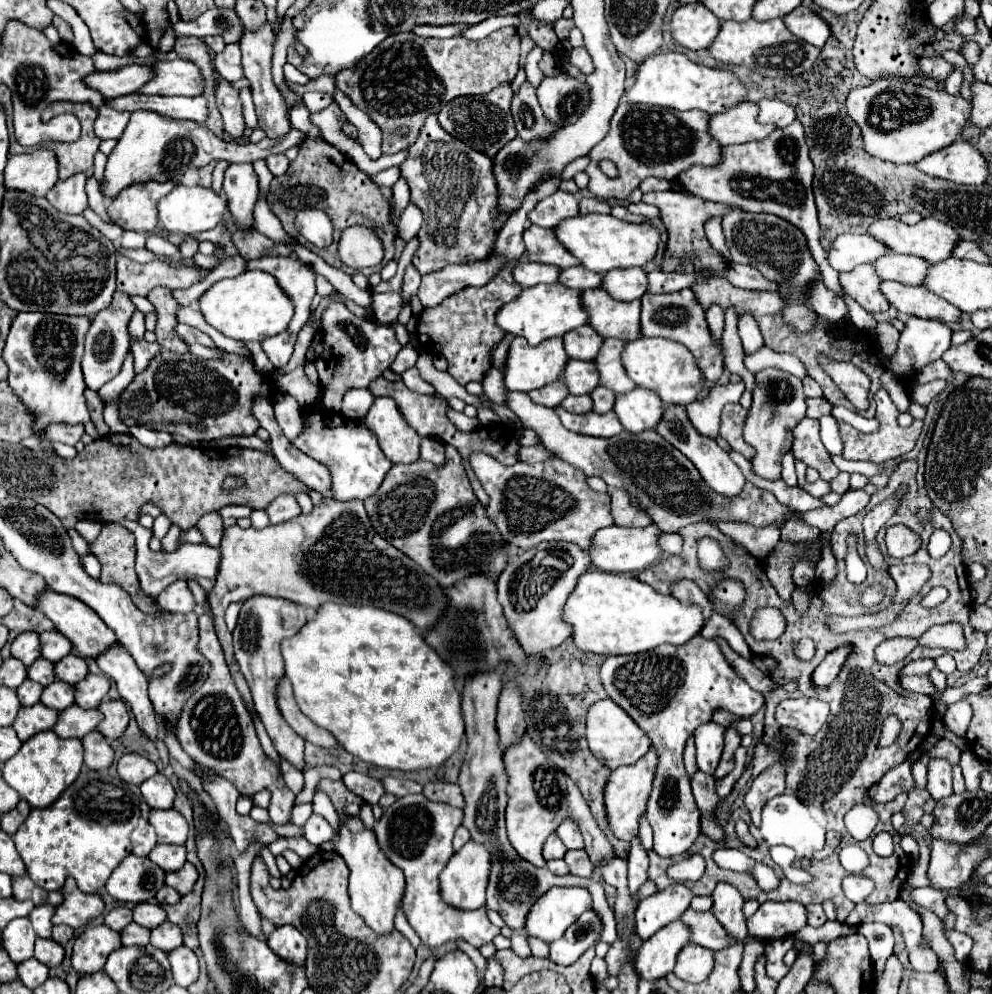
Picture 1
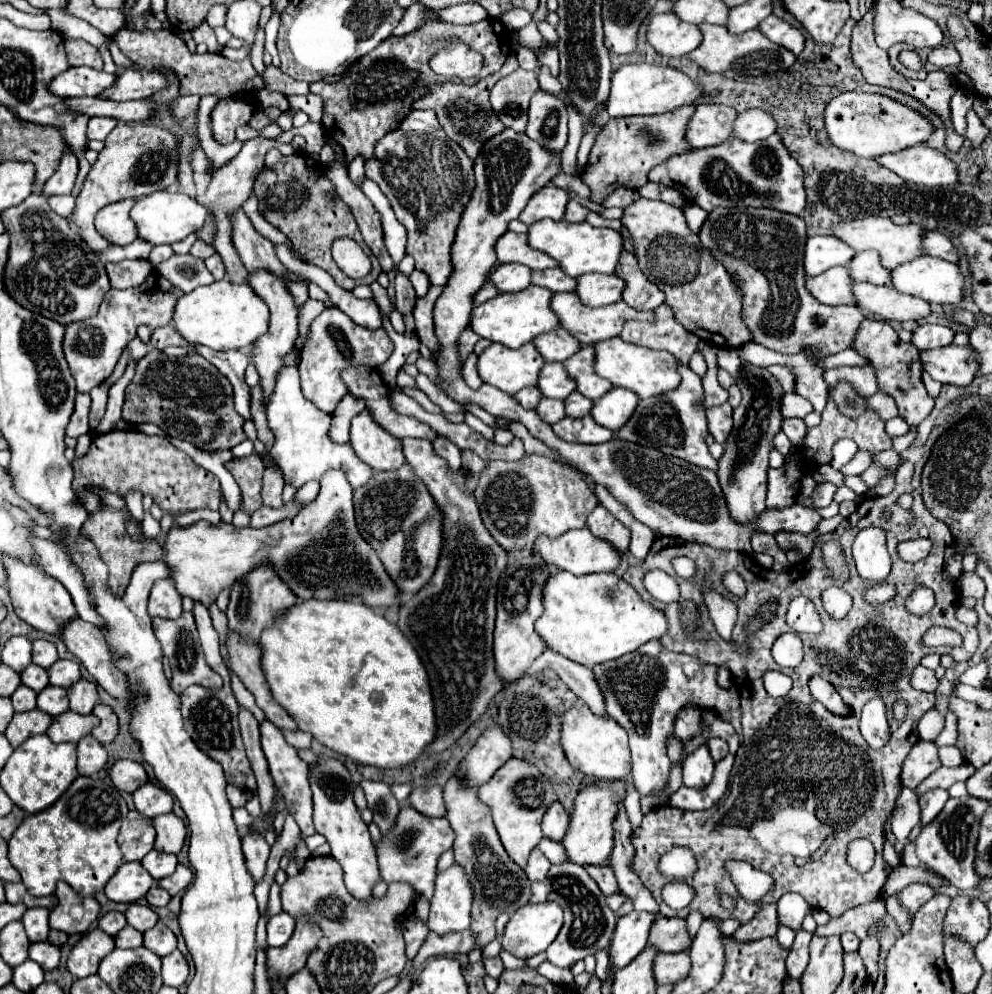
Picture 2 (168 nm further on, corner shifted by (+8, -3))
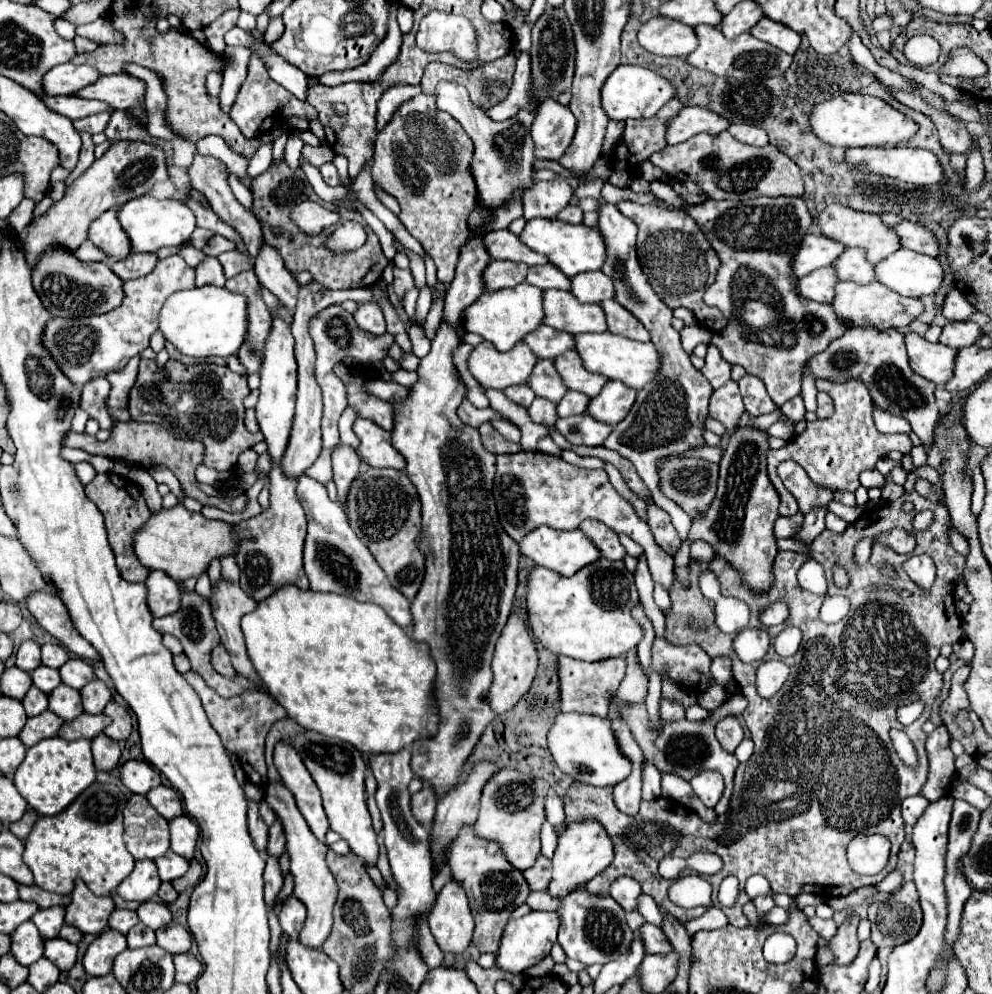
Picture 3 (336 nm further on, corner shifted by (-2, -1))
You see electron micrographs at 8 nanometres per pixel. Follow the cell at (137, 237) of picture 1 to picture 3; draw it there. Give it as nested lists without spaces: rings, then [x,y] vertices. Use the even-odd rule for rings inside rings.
[[[207,257],[197,269],[197,287],[203,287],[203,285],[217,285],[217,287],[223,287],[227,277],[223,275],[223,267],[219,263],[219,259],[215,257]]]

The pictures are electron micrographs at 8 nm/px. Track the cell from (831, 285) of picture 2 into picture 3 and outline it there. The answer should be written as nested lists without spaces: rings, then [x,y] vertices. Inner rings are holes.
[[[823,267],[811,271],[809,275],[801,277],[797,283],[797,293],[809,301],[817,303],[831,303],[833,301],[833,287],[837,283],[837,275],[833,267]]]

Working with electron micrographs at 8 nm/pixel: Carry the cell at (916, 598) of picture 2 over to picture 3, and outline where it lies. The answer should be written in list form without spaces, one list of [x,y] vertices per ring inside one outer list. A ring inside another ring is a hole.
[[[913,555],[903,563],[903,569],[907,575],[921,585],[923,589],[929,589],[936,577],[936,566],[929,555]]]

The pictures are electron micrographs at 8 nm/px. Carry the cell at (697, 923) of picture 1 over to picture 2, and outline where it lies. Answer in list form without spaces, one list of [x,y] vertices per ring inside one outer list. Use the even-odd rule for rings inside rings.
[[[659,917],[655,919],[651,933],[649,933],[649,945],[655,945],[659,951],[665,953],[677,953],[677,951],[689,951],[693,943],[693,937],[687,931],[687,921],[679,917]]]

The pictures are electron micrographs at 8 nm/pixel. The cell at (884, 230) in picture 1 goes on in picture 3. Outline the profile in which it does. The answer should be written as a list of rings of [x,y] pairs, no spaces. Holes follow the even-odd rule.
[[[831,203],[827,205],[817,217],[815,217],[815,225],[819,227],[819,233],[843,243],[845,247],[863,247],[867,251],[867,259],[869,263],[879,263],[881,259],[885,259],[887,255],[891,255],[893,251],[897,251],[899,239],[897,235],[889,229],[889,225],[883,225],[881,219],[873,213],[865,213],[865,211],[853,211],[851,207],[845,207],[841,203]]]

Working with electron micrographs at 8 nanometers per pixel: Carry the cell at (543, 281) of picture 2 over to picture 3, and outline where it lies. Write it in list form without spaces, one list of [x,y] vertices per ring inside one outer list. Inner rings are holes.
[[[551,263],[529,267],[527,283],[539,287],[541,291],[545,291],[545,289],[563,289],[565,291],[565,289],[571,287],[569,277],[561,275],[561,271],[557,267],[553,267]]]

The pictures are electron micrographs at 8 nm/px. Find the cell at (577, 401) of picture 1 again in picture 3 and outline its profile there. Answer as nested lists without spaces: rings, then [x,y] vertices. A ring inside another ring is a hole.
[[[537,397],[537,399],[527,407],[527,413],[529,413],[529,417],[531,417],[533,423],[555,425],[555,421],[557,421],[557,411],[555,411],[555,407],[557,407],[555,403]]]

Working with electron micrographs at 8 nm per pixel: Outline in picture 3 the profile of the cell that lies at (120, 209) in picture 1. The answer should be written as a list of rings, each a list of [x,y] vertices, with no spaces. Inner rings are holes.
[[[117,209],[105,211],[89,225],[89,241],[111,259],[125,259],[131,253],[131,243],[117,221]]]

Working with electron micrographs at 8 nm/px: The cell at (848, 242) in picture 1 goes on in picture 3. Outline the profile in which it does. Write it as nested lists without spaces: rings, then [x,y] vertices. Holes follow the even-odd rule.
[[[813,233],[805,235],[805,239],[801,239],[801,245],[793,257],[793,275],[803,277],[809,271],[815,271],[819,267],[829,267],[833,259],[841,255],[843,249],[845,245],[827,239],[823,235],[813,235]]]

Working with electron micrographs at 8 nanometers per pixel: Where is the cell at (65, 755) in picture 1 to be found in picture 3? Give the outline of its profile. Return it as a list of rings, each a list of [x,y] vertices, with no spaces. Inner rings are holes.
[[[51,737],[27,749],[27,757],[17,767],[13,783],[29,807],[39,815],[57,815],[95,781],[95,773],[97,769],[93,765],[91,741],[65,741],[61,737]]]

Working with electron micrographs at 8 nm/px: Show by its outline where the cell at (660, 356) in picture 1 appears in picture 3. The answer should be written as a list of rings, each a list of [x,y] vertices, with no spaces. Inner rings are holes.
[[[609,331],[581,333],[581,335],[575,335],[573,339],[575,339],[575,351],[579,353],[581,361],[585,363],[585,369],[589,369],[591,373],[599,373],[599,375],[605,375],[609,379],[623,381],[627,387],[633,387],[633,389],[641,389],[657,377],[661,359],[659,359],[653,343],[631,341],[623,335],[615,335]]]

